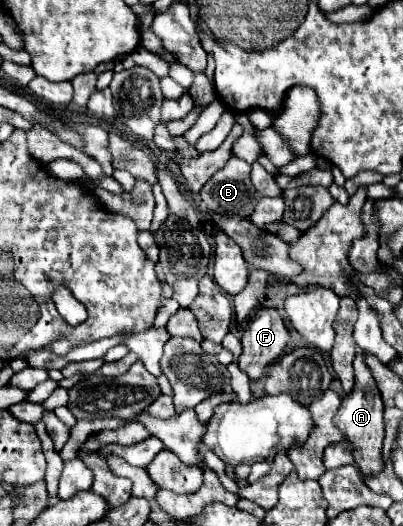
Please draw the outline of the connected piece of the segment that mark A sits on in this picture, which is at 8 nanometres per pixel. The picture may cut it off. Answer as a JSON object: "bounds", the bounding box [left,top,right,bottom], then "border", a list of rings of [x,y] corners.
{"bounds":[334,355,384,475],"border":[[[356,355],[354,359],[354,373],[356,373],[356,383],[352,393],[348,393],[342,399],[342,405],[334,417],[336,427],[344,433],[346,441],[352,445],[352,457],[360,469],[360,475],[378,475],[384,469],[382,461],[382,441],[384,441],[384,419],[382,419],[382,399],[380,391],[374,383],[374,377],[370,369],[364,363],[362,355]]]}

